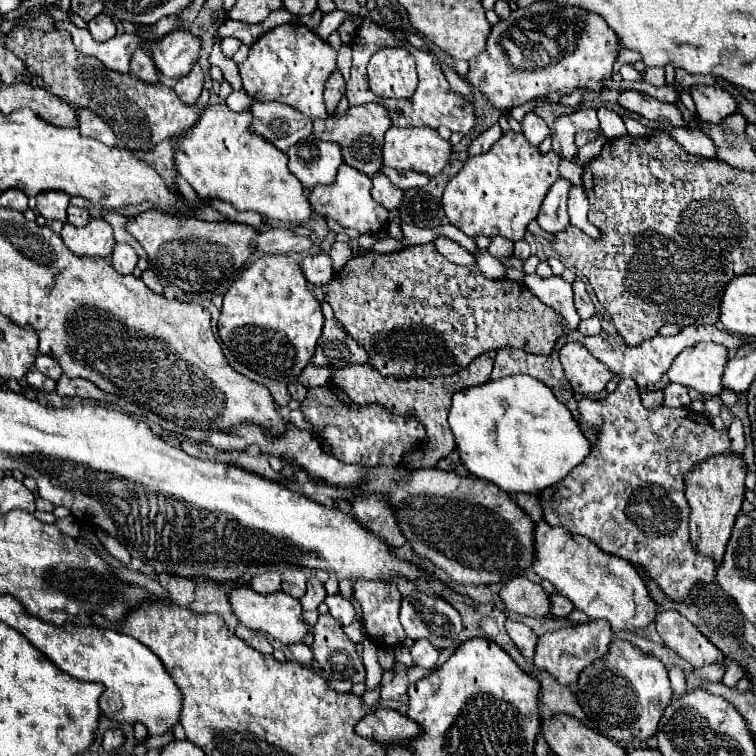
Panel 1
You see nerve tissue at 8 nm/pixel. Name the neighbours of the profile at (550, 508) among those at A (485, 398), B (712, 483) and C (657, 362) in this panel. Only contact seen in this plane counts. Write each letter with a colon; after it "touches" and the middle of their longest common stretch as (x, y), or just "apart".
A: touches (580, 462)
B: touches (689, 506)
C: touches (633, 380)

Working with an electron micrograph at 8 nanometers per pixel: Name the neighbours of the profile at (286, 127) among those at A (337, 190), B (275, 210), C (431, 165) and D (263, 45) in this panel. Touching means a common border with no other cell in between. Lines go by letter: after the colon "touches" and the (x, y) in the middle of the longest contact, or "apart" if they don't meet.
A: apart
B: touches (262, 136)
C: apart
D: touches (286, 105)

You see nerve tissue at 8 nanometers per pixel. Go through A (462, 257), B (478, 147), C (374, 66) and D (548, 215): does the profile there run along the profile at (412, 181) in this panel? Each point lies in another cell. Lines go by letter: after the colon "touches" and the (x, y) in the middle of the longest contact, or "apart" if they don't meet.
A: apart
B: apart
C: apart
D: apart

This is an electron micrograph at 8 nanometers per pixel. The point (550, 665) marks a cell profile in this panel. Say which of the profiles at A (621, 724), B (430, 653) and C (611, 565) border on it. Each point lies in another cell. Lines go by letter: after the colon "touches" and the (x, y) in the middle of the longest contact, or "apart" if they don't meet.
A: touches (594, 661)
B: apart
C: touches (607, 620)

